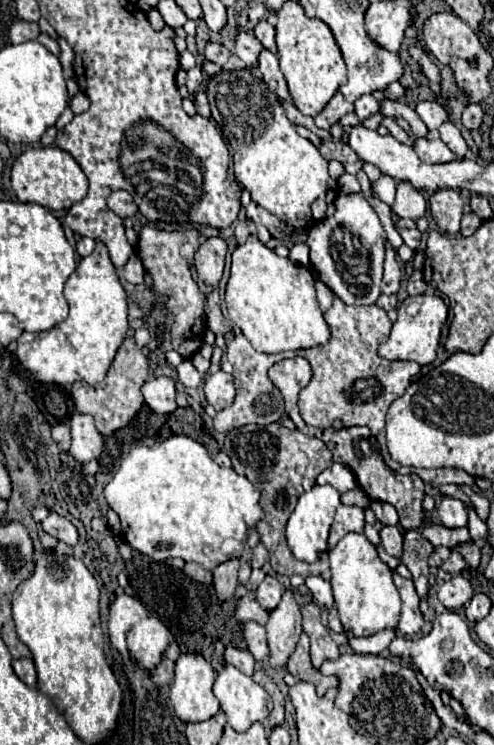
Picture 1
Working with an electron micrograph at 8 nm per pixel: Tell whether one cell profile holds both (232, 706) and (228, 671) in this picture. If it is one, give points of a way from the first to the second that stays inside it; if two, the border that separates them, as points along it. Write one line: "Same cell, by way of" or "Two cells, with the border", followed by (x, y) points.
Same cell, by way of (232, 691)

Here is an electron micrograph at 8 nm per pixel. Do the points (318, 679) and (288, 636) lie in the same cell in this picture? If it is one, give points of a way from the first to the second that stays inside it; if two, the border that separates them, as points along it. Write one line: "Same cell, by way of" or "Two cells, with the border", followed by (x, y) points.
Two cells, with the border (285, 671), (287, 667), (287, 662), (289, 661), (291, 654), (293, 654), (293, 652), (295, 651), (295, 648), (299, 643), (301, 634), (304, 631)

